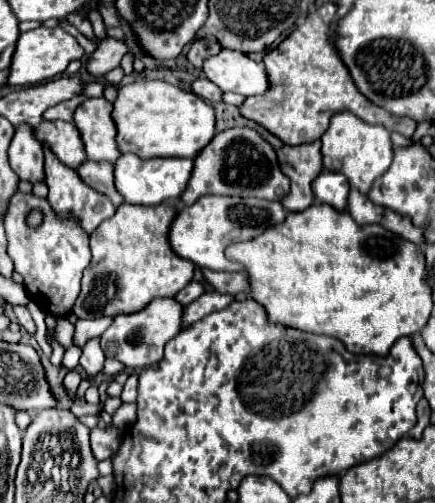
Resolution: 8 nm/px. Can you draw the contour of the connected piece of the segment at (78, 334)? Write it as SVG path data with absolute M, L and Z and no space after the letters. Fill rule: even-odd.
M97 317L97 319L79 319L75 323L75 337L73 343L83 347L91 337L101 335L109 325L113 323L113 317Z

